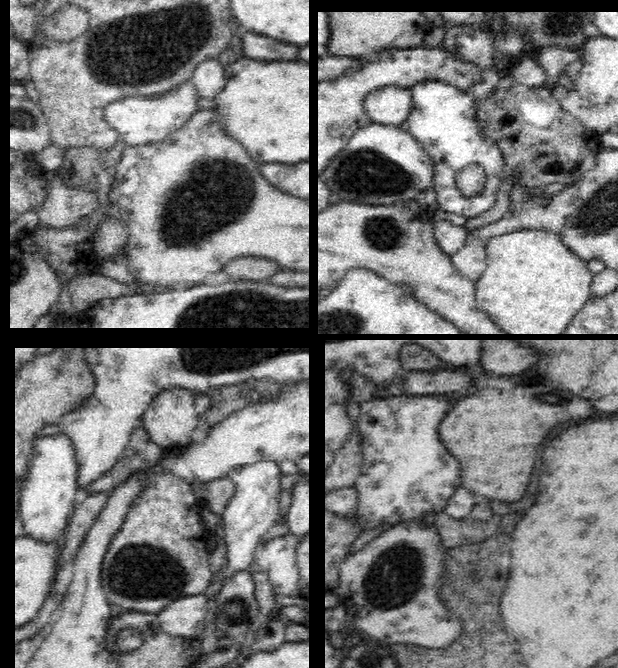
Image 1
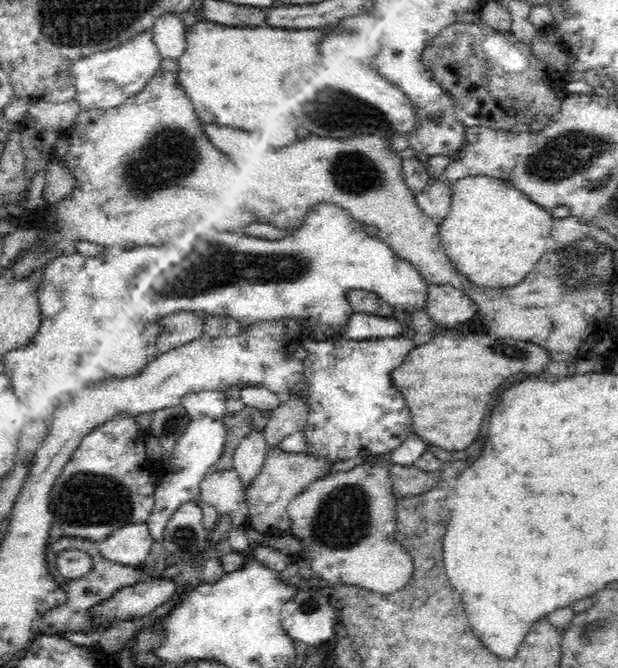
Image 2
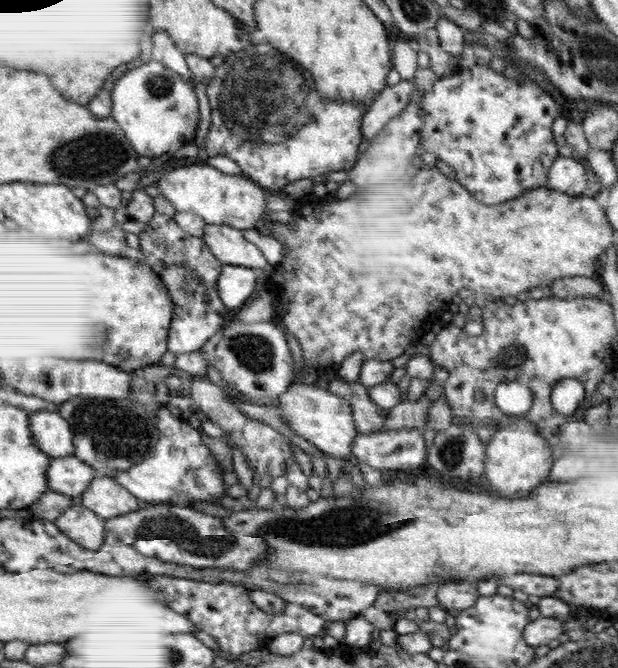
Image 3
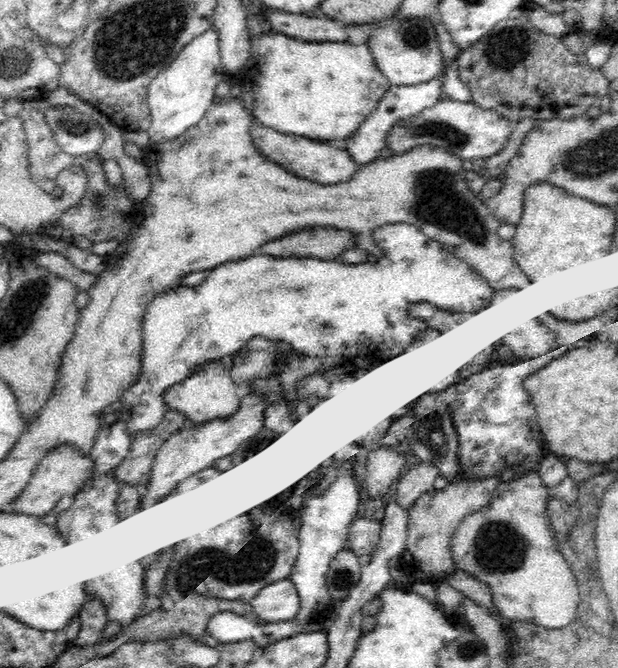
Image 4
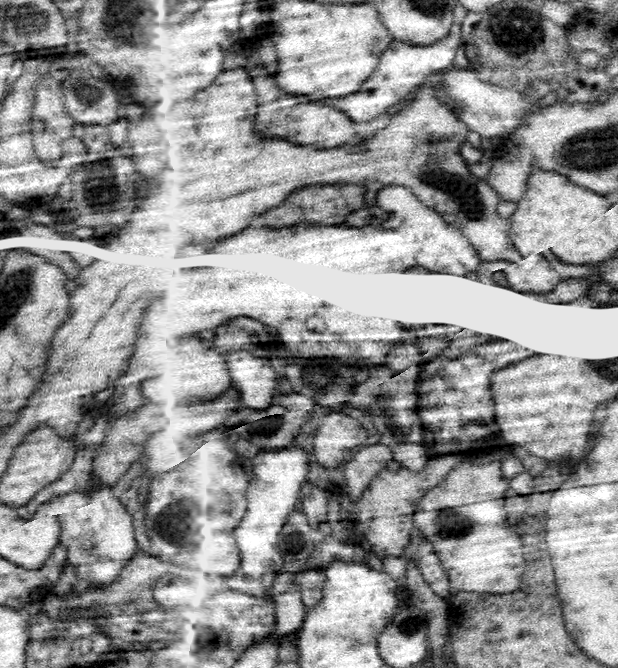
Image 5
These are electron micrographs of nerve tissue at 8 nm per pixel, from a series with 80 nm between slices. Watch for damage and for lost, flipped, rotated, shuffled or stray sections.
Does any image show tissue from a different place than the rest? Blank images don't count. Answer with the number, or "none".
3

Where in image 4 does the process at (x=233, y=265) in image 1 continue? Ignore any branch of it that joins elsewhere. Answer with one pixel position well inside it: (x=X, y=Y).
(x=320, y=244)

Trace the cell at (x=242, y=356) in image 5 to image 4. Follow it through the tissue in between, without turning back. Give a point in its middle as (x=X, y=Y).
(x=325, y=520)

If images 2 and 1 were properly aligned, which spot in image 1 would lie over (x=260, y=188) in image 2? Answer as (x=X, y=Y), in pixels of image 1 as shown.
(x=299, y=237)

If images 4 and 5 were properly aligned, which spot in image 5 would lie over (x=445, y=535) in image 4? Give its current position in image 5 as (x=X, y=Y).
(x=396, y=512)

